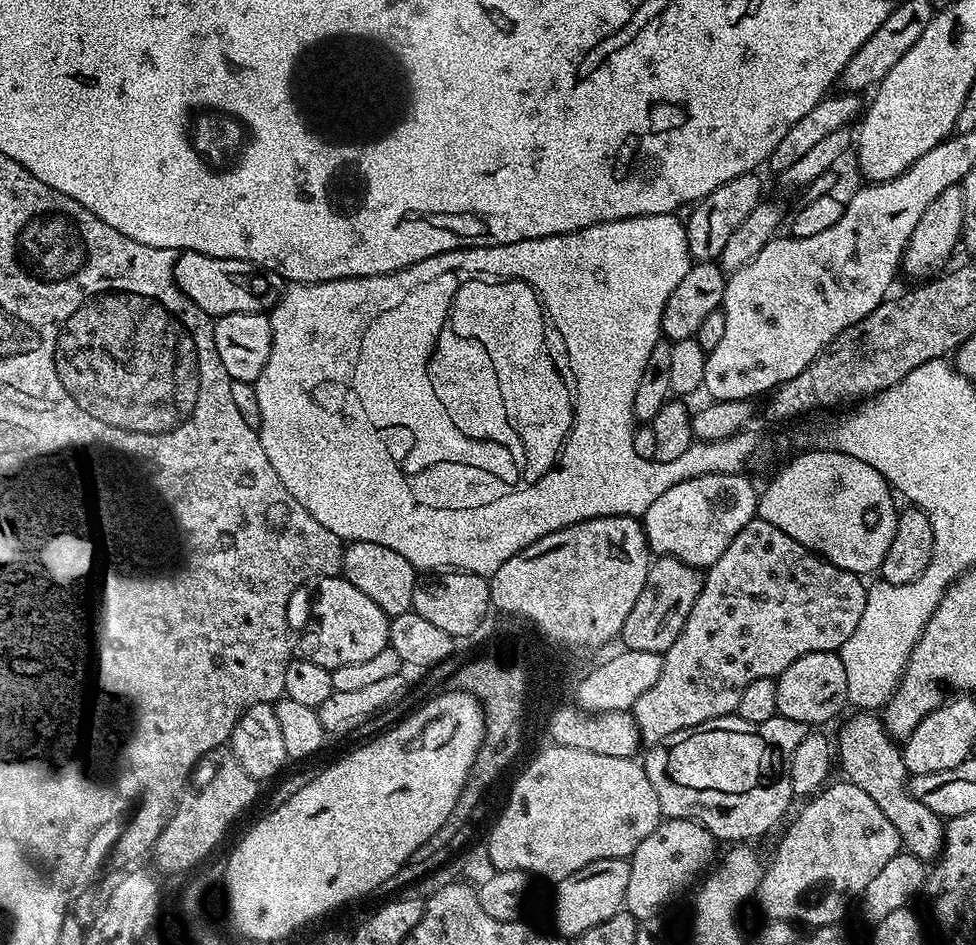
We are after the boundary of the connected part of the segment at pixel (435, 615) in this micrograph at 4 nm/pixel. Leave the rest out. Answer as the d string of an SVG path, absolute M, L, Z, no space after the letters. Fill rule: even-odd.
M440 570L417 579L414 586L412 611L422 614L433 626L446 630L454 638L471 638L479 622L490 613L492 590L489 581L473 572Z

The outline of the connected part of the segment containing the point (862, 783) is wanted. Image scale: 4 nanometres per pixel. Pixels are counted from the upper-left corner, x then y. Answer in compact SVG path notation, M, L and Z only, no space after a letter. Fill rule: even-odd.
M868 710L852 715L856 716L850 717L841 726L840 733L834 736L834 752L838 757L839 771L840 768L844 771L843 779L874 798L878 810L882 810L890 826L898 830L901 845L907 852L925 862L939 861L944 850L945 821L910 794L910 773L904 765L901 745L889 735L879 715Z

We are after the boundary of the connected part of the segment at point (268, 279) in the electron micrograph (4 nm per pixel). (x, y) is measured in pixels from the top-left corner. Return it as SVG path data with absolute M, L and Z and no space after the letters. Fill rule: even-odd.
M181 251L177 255L174 282L180 287L182 294L186 294L190 302L194 302L194 306L213 318L243 312L267 313L276 307L282 291L282 277L277 272L265 271L261 274L248 260L207 256L201 252Z

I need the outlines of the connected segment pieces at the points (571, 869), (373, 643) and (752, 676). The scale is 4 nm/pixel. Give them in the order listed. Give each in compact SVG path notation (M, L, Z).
M548 746L517 778L486 847L498 872L523 872L559 882L582 870L582 866L590 866L590 862L631 857L638 844L649 837L661 821L658 794L654 794L654 786L650 786L650 778L646 778L643 763L632 758L606 758L606 754L590 754L590 750Z
M339 575L323 577L315 588L316 601L312 604L312 612L316 615L316 621L301 638L300 648L298 644L299 659L315 662L317 666L331 670L363 662L388 647L390 618L377 604L370 602L370 598L366 598L358 586L350 586L350 582Z
M754 518L726 546L726 554L707 569L704 585L686 618L686 626L663 653L662 674L658 682L638 698L630 709L640 731L641 741L651 746L678 730L686 730L710 718L733 715L742 690L758 678L781 676L798 658L811 652L835 652L854 634L854 626L866 610L865 581L857 573L834 566L812 549L782 534L778 526Z

